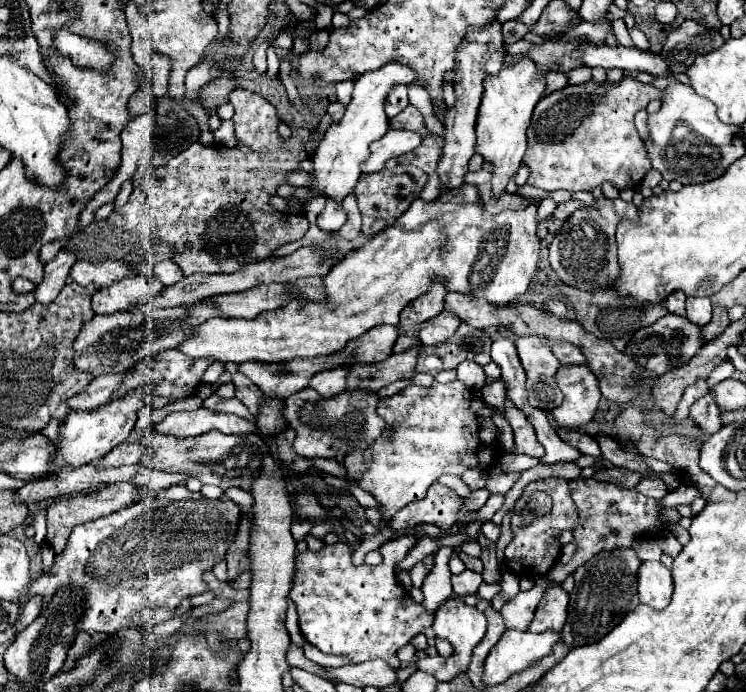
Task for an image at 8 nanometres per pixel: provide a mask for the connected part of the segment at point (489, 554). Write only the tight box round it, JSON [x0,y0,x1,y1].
[479,533,501,583]

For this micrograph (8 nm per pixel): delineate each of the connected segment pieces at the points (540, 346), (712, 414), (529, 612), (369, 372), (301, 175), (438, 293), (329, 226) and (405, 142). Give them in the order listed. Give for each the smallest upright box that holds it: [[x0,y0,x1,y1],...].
[[515,335,563,411],[689,391,721,435],[501,577,551,631],[347,345,421,389],[287,171,313,186],[399,285,447,335],[317,199,347,233],[363,129,423,173]]

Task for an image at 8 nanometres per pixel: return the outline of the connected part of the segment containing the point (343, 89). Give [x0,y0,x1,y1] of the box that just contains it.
[335,79,355,105]

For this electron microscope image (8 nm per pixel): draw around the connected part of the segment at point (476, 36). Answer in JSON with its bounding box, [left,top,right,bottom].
[439,21,503,191]

